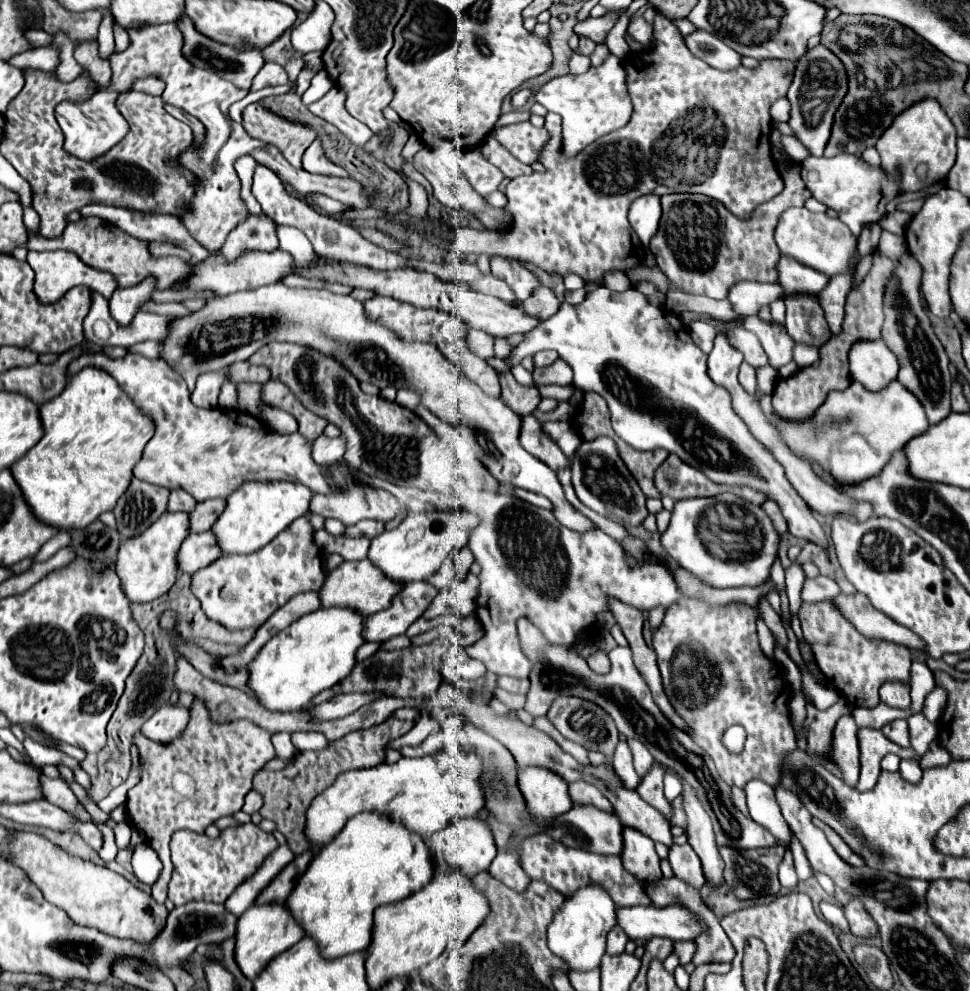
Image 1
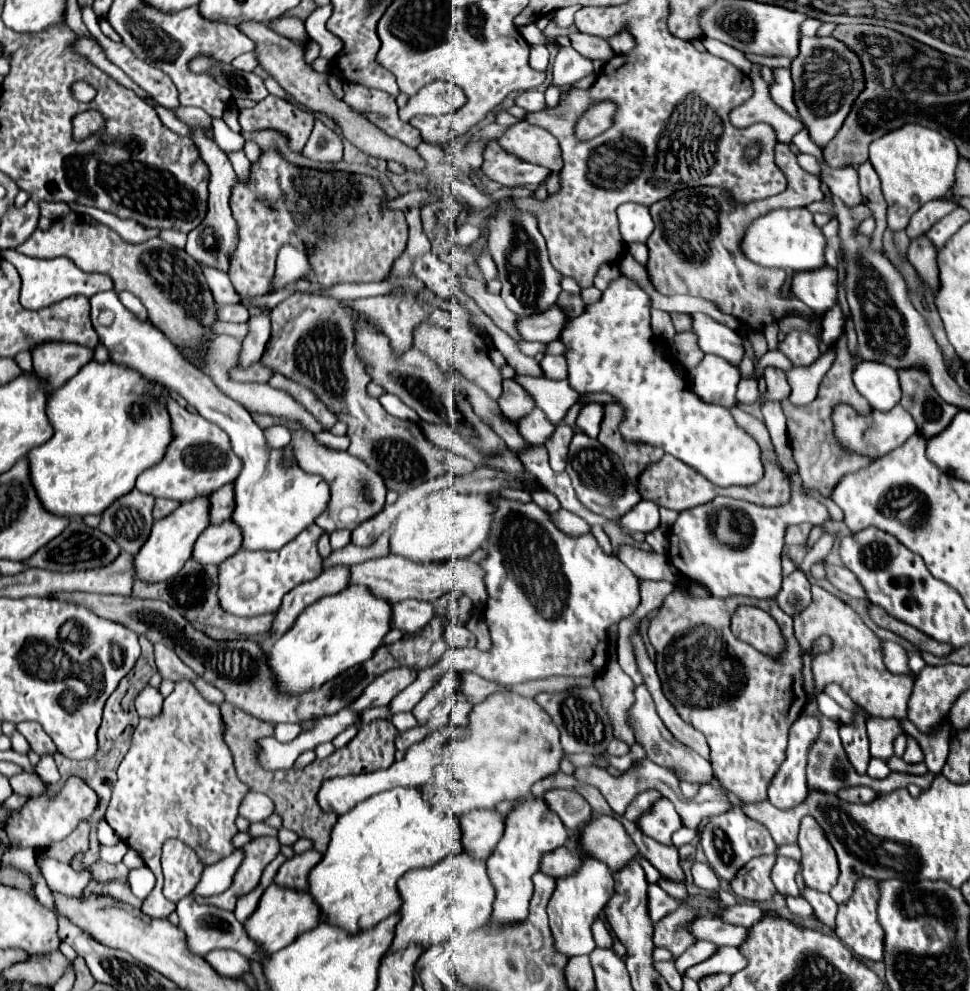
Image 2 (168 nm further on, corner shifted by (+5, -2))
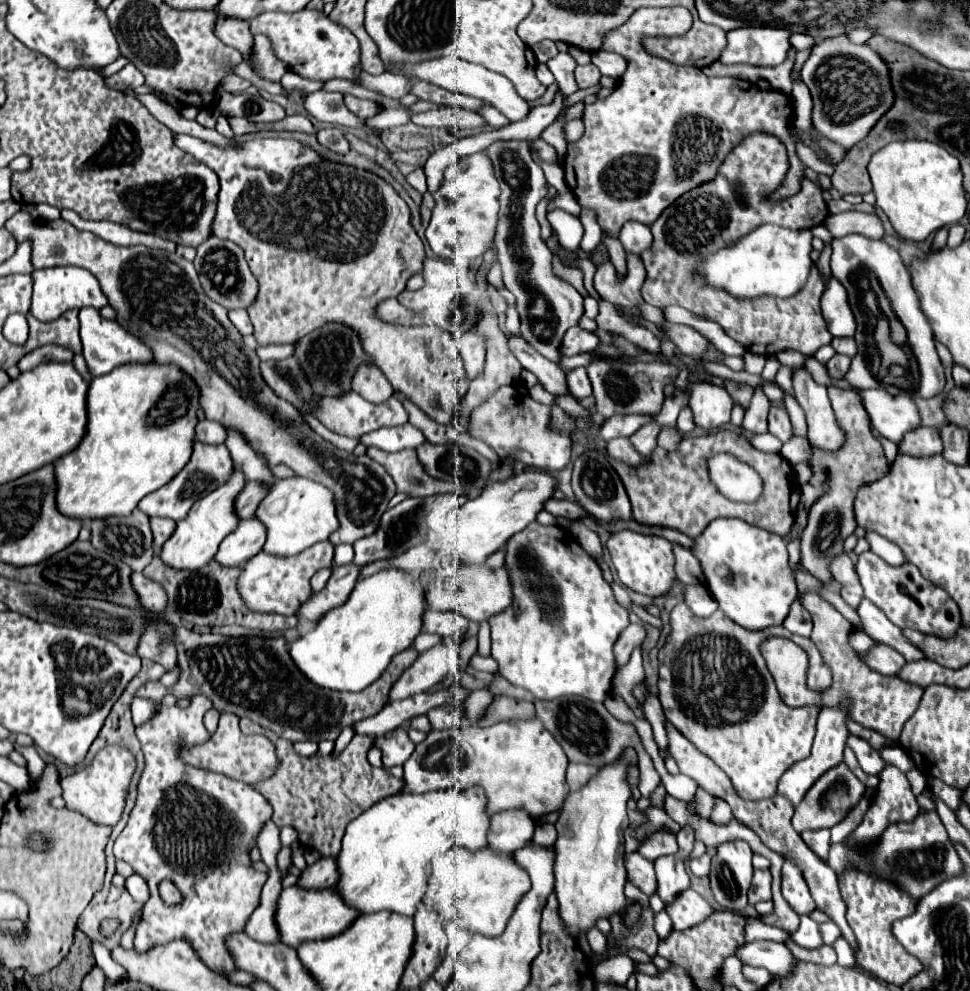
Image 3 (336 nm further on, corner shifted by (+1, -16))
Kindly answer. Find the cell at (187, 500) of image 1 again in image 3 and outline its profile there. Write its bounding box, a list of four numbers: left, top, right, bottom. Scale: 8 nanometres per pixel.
[151,518,175,548]

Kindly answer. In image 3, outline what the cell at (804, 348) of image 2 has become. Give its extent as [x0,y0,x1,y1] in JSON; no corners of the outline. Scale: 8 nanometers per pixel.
[793,368,845,452]

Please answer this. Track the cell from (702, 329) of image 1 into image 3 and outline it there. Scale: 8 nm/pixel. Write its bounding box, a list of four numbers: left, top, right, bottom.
[587,362,679,418]

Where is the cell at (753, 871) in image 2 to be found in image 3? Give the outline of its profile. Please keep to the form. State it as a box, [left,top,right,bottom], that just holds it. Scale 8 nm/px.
[749,870,771,904]

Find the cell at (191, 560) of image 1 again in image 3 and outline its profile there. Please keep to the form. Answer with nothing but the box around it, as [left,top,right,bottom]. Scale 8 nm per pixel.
[215,516,267,566]

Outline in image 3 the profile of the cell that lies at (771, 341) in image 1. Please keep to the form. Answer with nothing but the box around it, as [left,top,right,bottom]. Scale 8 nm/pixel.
[769,404,793,444]

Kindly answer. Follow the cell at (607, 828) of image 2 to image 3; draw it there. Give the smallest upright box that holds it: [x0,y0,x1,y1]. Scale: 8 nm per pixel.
[625,852,657,896]

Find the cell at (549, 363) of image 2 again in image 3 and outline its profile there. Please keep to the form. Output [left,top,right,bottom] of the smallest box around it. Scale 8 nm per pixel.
[567,368,591,400]

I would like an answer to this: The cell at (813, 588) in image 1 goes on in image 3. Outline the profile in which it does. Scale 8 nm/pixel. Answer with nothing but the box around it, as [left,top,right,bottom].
[783,600,811,636]

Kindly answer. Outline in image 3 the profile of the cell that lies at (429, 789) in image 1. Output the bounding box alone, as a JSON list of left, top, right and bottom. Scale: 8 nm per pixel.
[403,718,569,818]

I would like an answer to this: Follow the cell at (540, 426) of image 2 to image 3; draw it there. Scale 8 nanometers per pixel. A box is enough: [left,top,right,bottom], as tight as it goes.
[469,382,571,472]

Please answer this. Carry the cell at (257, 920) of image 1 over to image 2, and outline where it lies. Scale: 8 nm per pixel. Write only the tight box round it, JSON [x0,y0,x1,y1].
[245,884,321,954]

